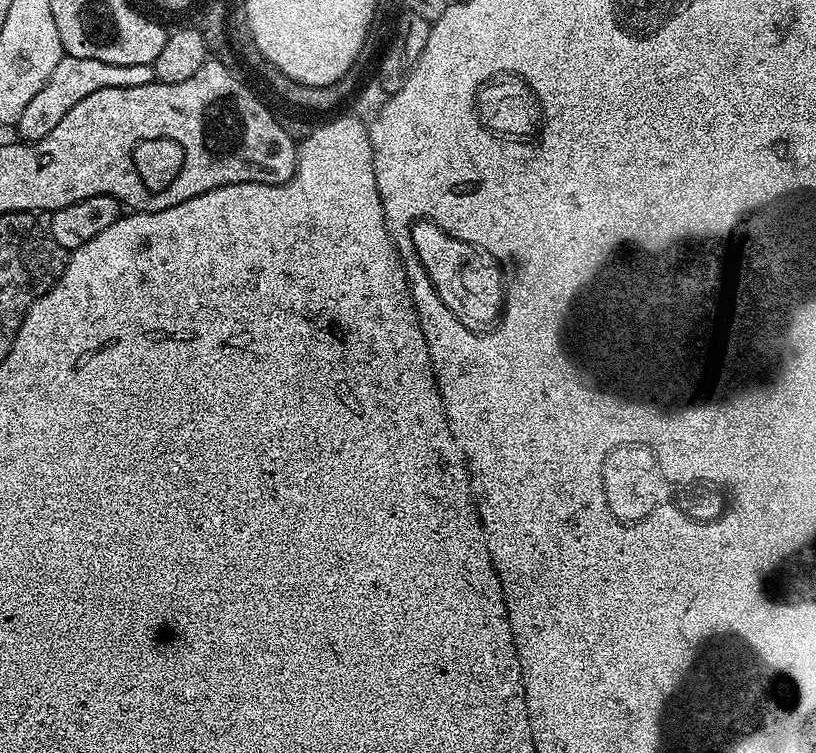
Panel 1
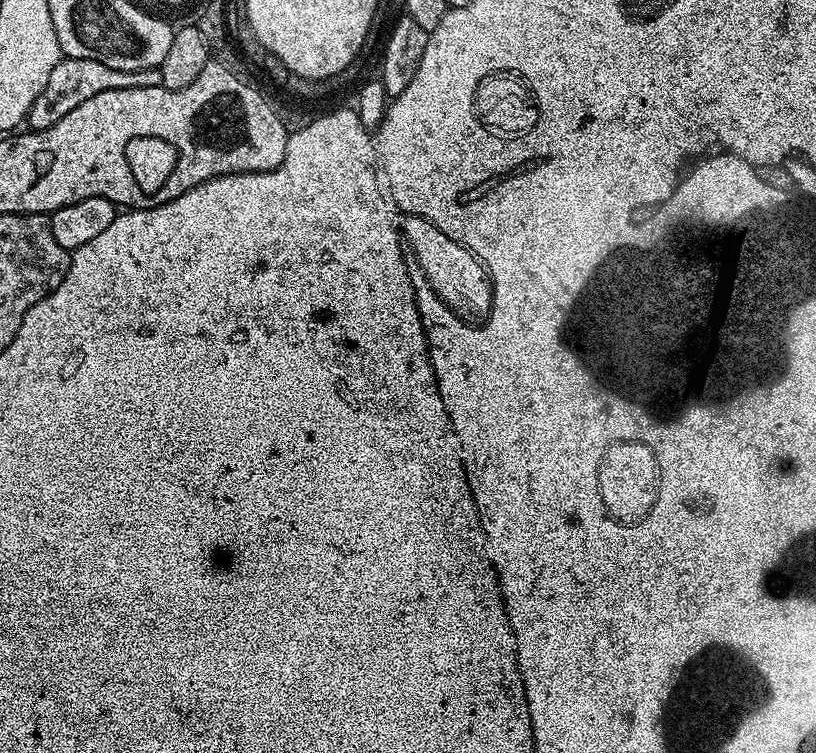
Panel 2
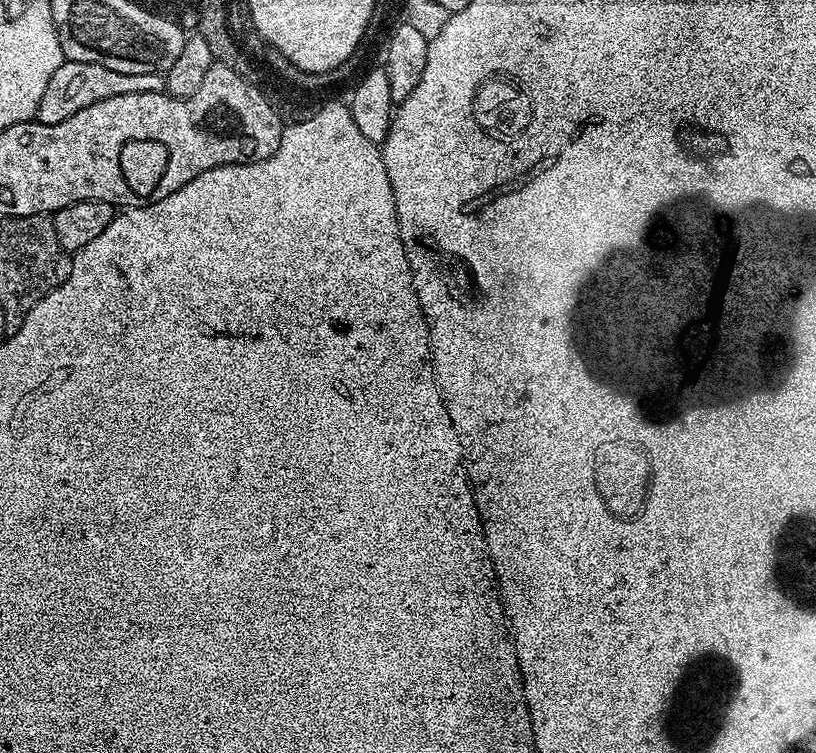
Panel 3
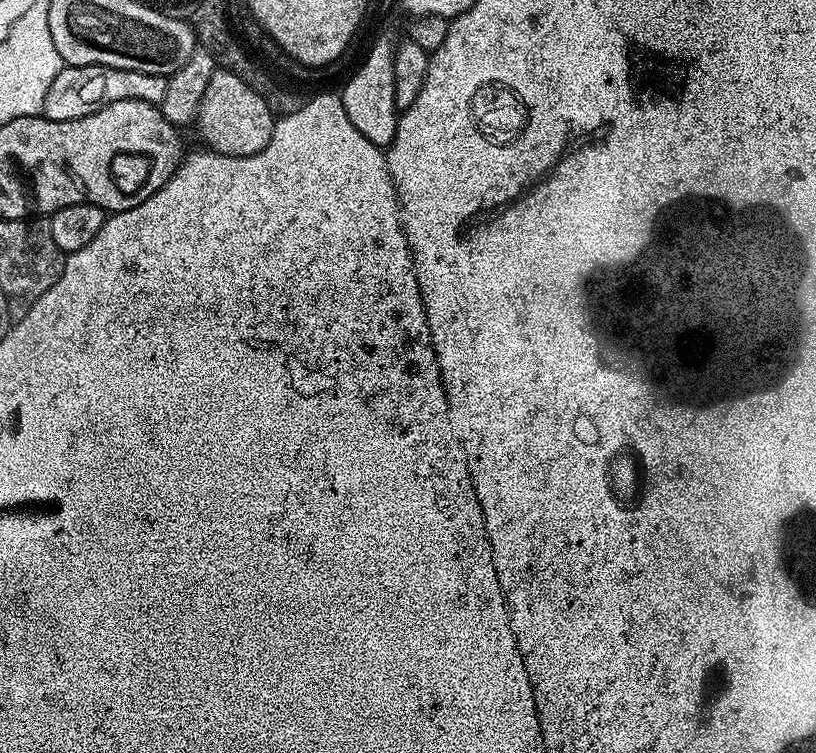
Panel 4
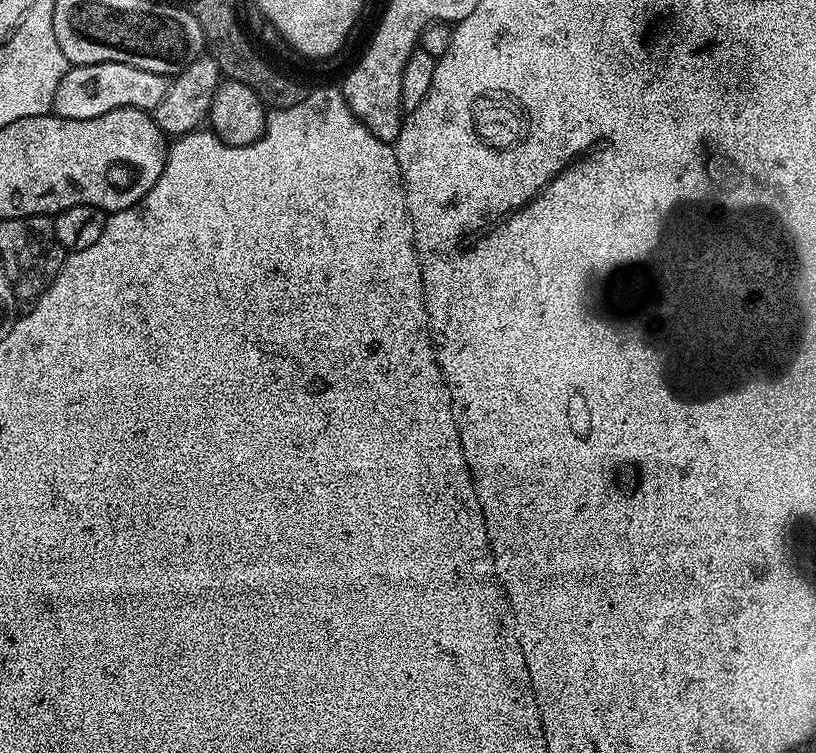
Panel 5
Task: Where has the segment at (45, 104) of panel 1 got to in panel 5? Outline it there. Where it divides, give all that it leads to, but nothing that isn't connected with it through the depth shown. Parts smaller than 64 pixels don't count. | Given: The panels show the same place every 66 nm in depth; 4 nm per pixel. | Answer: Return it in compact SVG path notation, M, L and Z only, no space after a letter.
M122 62L78 64L61 75L58 90L54 90L52 112L62 118L79 120L93 120L119 108L141 108L151 113L166 98L169 83L167 76L154 74L150 70L138 70L138 66L126 66Z

